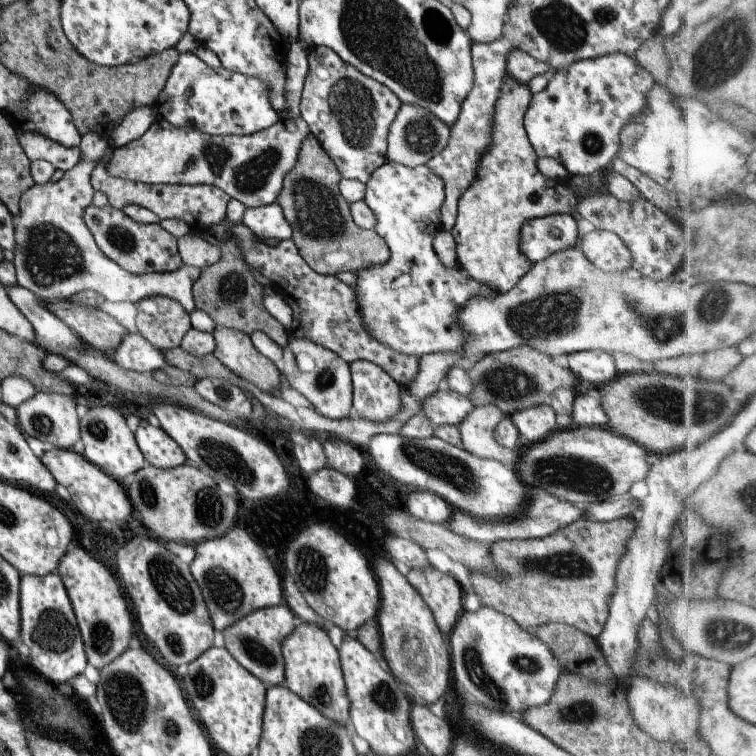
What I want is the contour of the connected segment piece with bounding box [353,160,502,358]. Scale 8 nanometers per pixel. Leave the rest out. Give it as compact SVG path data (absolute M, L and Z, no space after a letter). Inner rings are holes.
M388 160L377 168L365 184L364 202L375 212L377 218L374 230L386 241L391 253L385 263L364 267L357 272L357 284L353 288L356 302L367 332L389 349L408 356L422 358L434 353L458 353L465 345L465 336L461 335L461 330L456 324L459 310L477 294L487 299L502 294L486 283L474 280L458 267L455 271L448 272L448 268L438 258L433 247L433 238L438 230L442 229L439 208L444 197L442 179L427 166L410 168L402 162L397 163L397 160Z

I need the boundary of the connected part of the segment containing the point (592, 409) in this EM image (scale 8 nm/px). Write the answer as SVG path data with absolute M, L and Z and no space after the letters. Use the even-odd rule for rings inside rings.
M587 385L577 391L572 403L571 416L574 426L607 426L608 417L602 408L601 392L597 386Z

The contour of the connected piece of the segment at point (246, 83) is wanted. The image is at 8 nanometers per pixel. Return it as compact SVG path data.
M192 52L179 55L179 60L171 70L164 90L155 100L154 106L158 108L158 117L164 117L177 127L194 127L209 135L251 135L276 124L281 119L270 99L268 82L265 83L262 79L257 79L256 75L246 76L227 71L224 67L212 70Z

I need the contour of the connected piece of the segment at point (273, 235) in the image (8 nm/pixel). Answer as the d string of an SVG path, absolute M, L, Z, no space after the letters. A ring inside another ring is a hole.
M274 201L261 207L247 207L243 222L260 239L290 239L292 229L283 208Z

